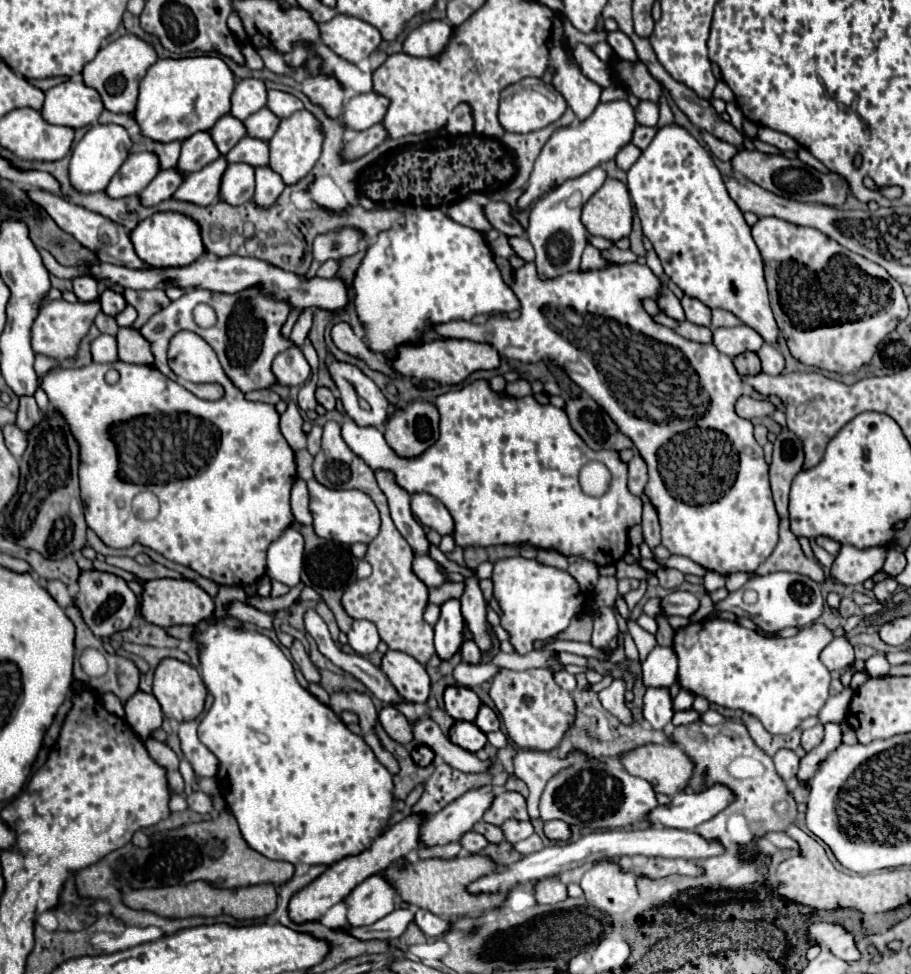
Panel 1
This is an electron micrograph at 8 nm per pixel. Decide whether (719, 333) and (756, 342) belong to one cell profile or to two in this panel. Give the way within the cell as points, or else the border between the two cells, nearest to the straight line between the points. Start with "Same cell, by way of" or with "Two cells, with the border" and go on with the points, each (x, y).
Same cell, by way of (744, 332)

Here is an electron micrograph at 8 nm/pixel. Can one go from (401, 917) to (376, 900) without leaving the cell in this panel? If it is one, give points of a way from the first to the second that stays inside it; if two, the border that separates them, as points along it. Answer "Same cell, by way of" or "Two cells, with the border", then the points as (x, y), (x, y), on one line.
Two cells, with the border (349, 927), (374, 924), (374, 922), (387, 916), (399, 905)

